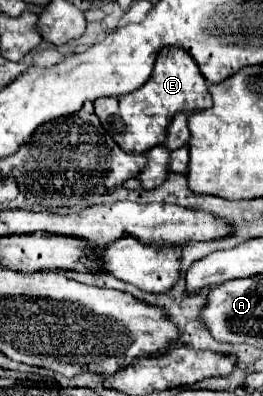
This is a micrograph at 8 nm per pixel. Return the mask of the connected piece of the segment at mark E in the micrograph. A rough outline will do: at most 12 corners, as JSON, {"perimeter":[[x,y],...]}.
{"perimeter":[[179,47],[159,51],[143,87],[95,101],[123,151],[165,141],[177,113],[211,107]]}

